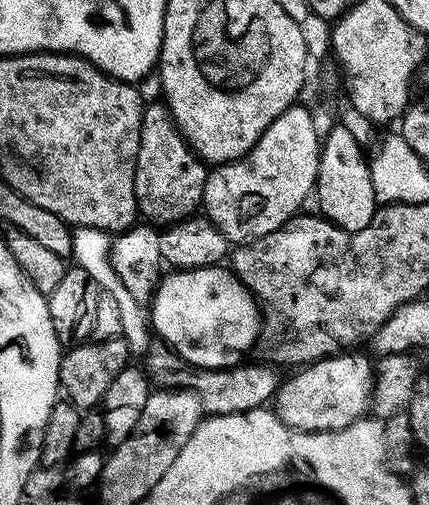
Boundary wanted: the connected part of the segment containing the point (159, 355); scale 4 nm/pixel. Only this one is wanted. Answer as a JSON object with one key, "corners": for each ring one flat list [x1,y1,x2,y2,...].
{"corners":[[160,340,154,342,148,350,148,359,142,363,149,379,160,388,187,388,194,391,200,397,205,415,244,413,263,407,276,397,276,389,280,386,282,378,281,375,276,375,278,370,275,365,237,364,223,370,201,370,185,362,171,346,165,346]]}

